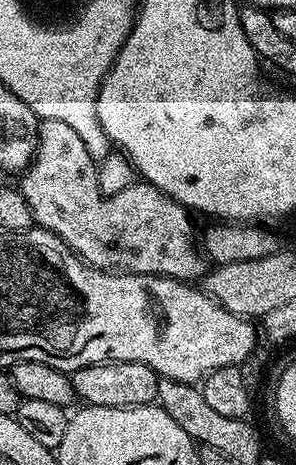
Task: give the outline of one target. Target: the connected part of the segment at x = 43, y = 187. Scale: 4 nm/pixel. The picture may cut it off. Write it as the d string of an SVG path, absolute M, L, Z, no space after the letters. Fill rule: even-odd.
M41 120L37 129L37 154L33 163L19 176L19 191L23 198L27 198L27 206L31 206L34 225L63 238L65 245L90 268L104 268L116 273L135 272L139 276L170 276L173 280L186 282L200 281L207 271L207 260L195 243L195 236L193 240L194 217L190 209L172 200L154 184L144 182L134 182L122 193L105 197L97 181L98 169L98 161L87 154L83 138L79 138L71 126L54 120Z

